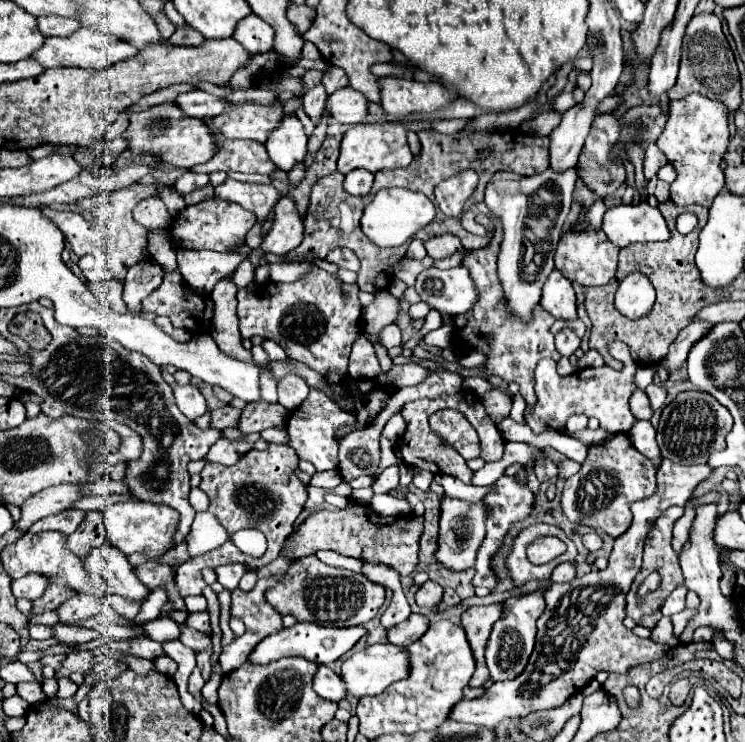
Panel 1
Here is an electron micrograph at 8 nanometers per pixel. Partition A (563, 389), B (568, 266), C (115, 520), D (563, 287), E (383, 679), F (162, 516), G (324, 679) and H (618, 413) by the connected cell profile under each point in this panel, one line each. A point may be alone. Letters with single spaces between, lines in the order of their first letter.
A H
B
C F
D
E
G

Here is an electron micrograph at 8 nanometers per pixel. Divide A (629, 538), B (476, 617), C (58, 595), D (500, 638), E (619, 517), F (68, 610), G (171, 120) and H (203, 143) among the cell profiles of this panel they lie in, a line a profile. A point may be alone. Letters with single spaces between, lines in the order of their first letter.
A
B
C
D
E
F
G H

